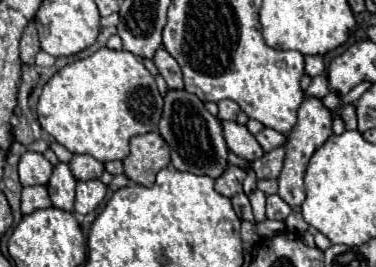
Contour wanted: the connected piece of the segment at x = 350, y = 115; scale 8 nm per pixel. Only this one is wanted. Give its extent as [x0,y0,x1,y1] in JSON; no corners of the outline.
[342,104,356,130]

